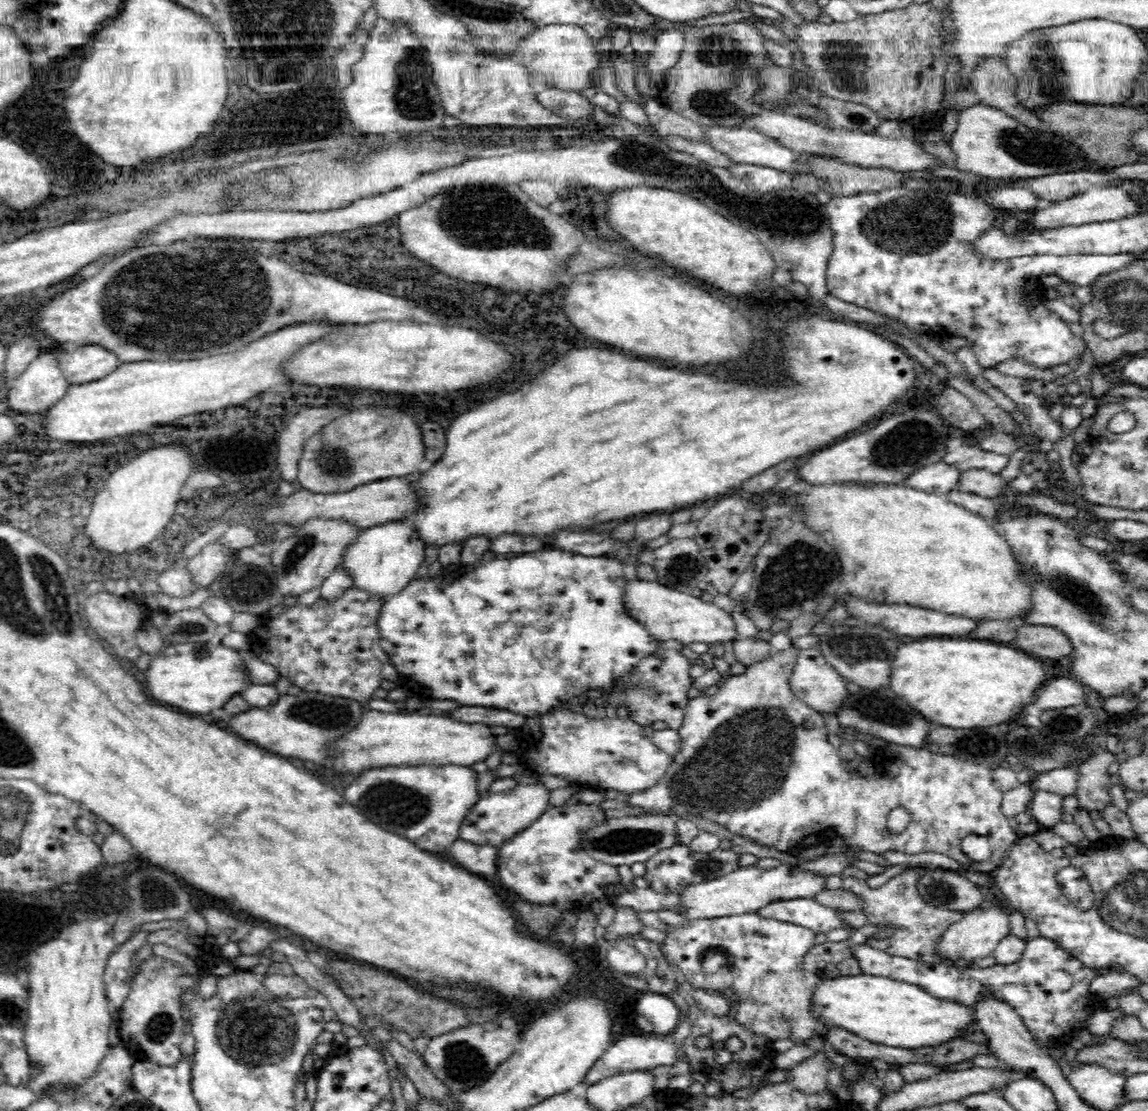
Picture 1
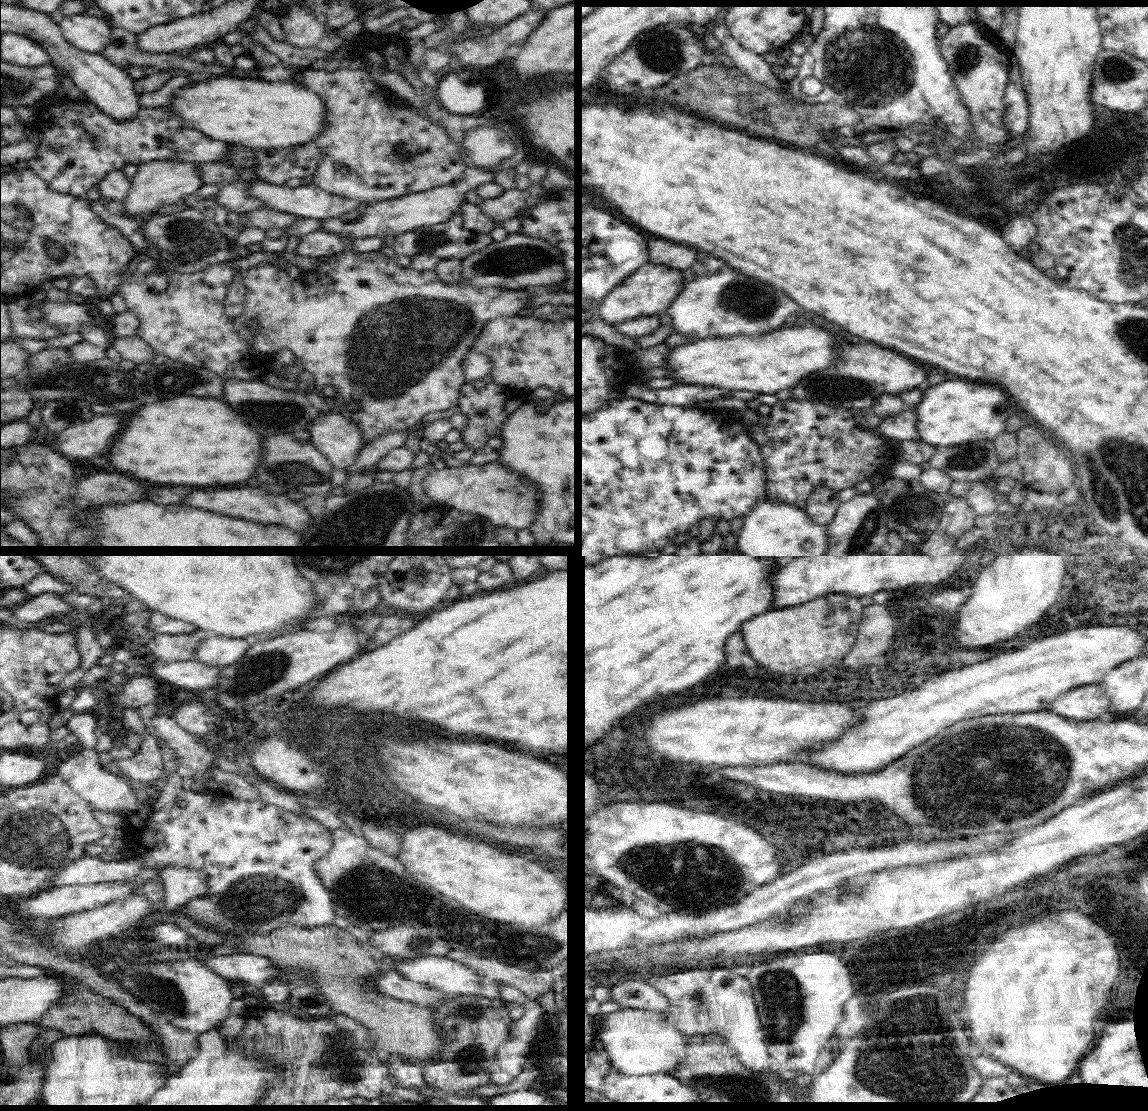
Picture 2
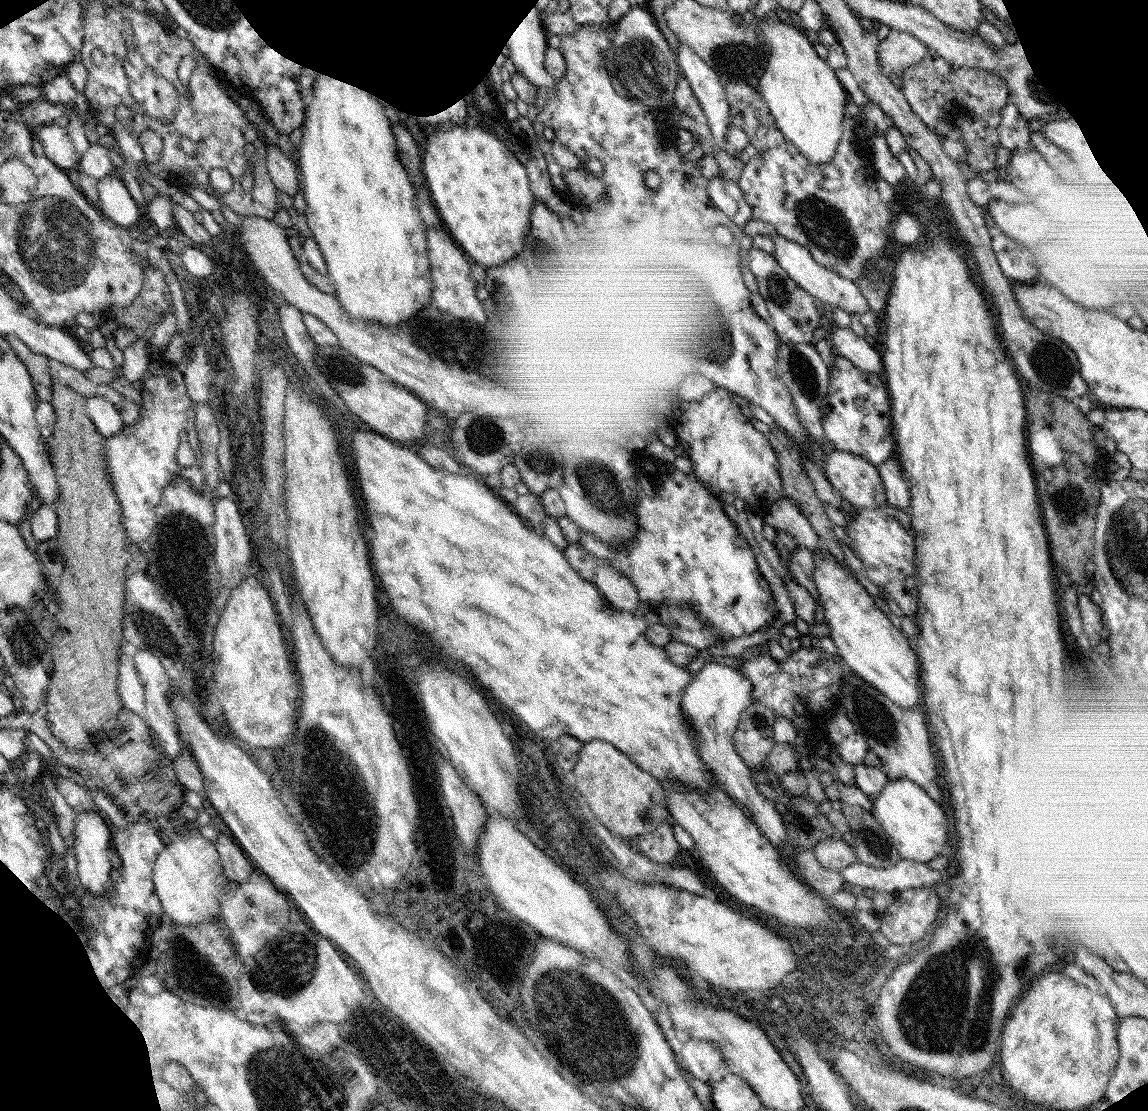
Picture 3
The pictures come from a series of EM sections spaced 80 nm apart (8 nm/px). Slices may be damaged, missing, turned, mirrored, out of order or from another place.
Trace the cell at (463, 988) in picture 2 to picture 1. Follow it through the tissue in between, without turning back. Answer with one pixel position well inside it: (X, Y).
(746, 145)

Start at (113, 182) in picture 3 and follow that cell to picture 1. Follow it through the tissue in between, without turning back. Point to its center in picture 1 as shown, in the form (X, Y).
(1146, 370)

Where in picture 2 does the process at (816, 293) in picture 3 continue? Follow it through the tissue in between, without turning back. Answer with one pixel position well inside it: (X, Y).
(387, 219)

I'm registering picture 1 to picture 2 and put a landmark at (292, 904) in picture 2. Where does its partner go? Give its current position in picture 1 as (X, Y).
(872, 220)

